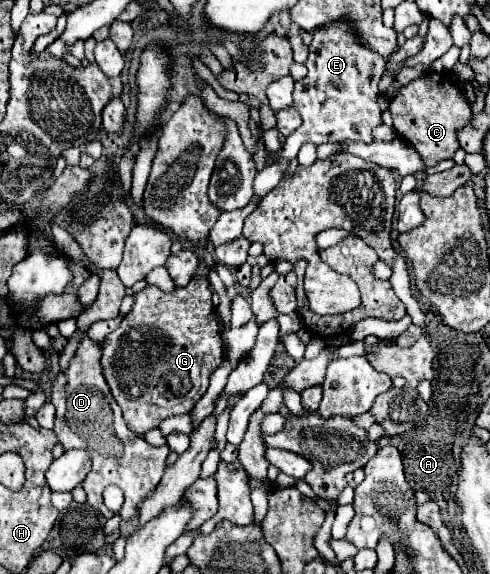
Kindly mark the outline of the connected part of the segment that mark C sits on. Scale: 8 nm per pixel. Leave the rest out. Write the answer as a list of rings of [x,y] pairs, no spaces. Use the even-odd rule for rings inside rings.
[[[435,71],[405,85],[403,91],[391,101],[389,111],[393,115],[397,135],[411,143],[423,155],[423,161],[427,161],[429,167],[455,155],[459,149],[457,131],[463,129],[471,119],[471,107],[461,97],[457,83],[453,83],[445,73]]]

